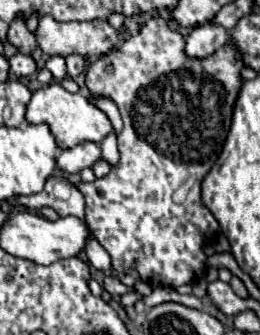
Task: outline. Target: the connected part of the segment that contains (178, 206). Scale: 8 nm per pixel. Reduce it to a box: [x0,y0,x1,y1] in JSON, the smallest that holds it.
[76,16,240,288]

